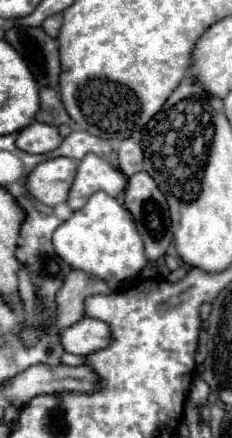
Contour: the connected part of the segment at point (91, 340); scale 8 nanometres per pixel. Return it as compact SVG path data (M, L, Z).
M85 317L83 321L61 331L61 345L73 355L91 355L111 345L111 327L105 321Z

